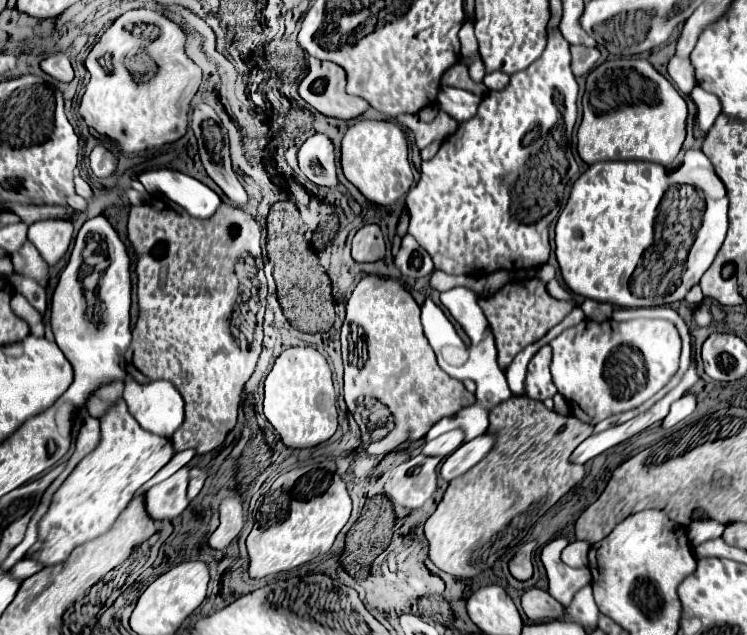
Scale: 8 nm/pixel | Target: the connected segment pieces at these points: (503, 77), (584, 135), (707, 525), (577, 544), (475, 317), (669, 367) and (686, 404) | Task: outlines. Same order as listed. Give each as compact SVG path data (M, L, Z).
M494 71L494 73L488 73L486 77L484 77L484 85L490 89L490 91L500 91L500 89L504 89L506 85L508 85L508 75L506 73L502 73L502 71Z
M612 59L586 79L584 117L578 129L578 155L584 163L640 159L670 165L686 137L686 101L646 59Z
M712 519L710 521L694 521L688 527L688 537L690 537L692 545L700 545L708 539L722 537L722 533L724 533L724 525L718 521L712 521Z
M574 541L562 551L562 561L570 567L588 565L588 549L590 549L588 541Z
M454 287L450 291L440 293L440 301L452 313L452 317L462 325L462 329L466 331L466 335L470 339L470 345L466 345L460 339L460 335L456 333L450 319L444 315L444 311L430 297L426 297L426 301L422 305L424 335L428 337L432 349L436 353L436 357L438 357L438 365L450 377L456 377L458 380L471 379L474 381L476 387L478 387L478 393L476 393L476 403L472 407L462 409L452 417L441 419L428 431L426 439L430 441L430 439L434 439L434 437L438 437L438 435L442 435L446 431L452 431L452 429L462 429L466 439L474 439L474 437L478 437L480 433L484 433L488 429L488 411L490 411L490 407L510 399L512 391L510 391L510 387L506 383L506 377L504 377L502 369L498 366L498 351L496 351L494 335L490 331L490 325L488 325L484 313L482 313L482 307L478 305L478 295L468 287Z
M614 319L596 323L582 321L558 335L550 347L554 349L552 357L552 379L558 393L568 401L570 413L588 425L596 425L602 419L624 413L640 407L652 395L656 395L678 371L680 359L680 337L676 327L664 319L632 319L618 323Z
M686 393L684 397L680 397L678 401L674 401L674 403L672 403L670 413L668 413L668 415L666 415L666 419L662 421L662 427L666 427L666 429L674 427L678 421L686 419L694 409L696 409L696 397L694 397L692 393Z

